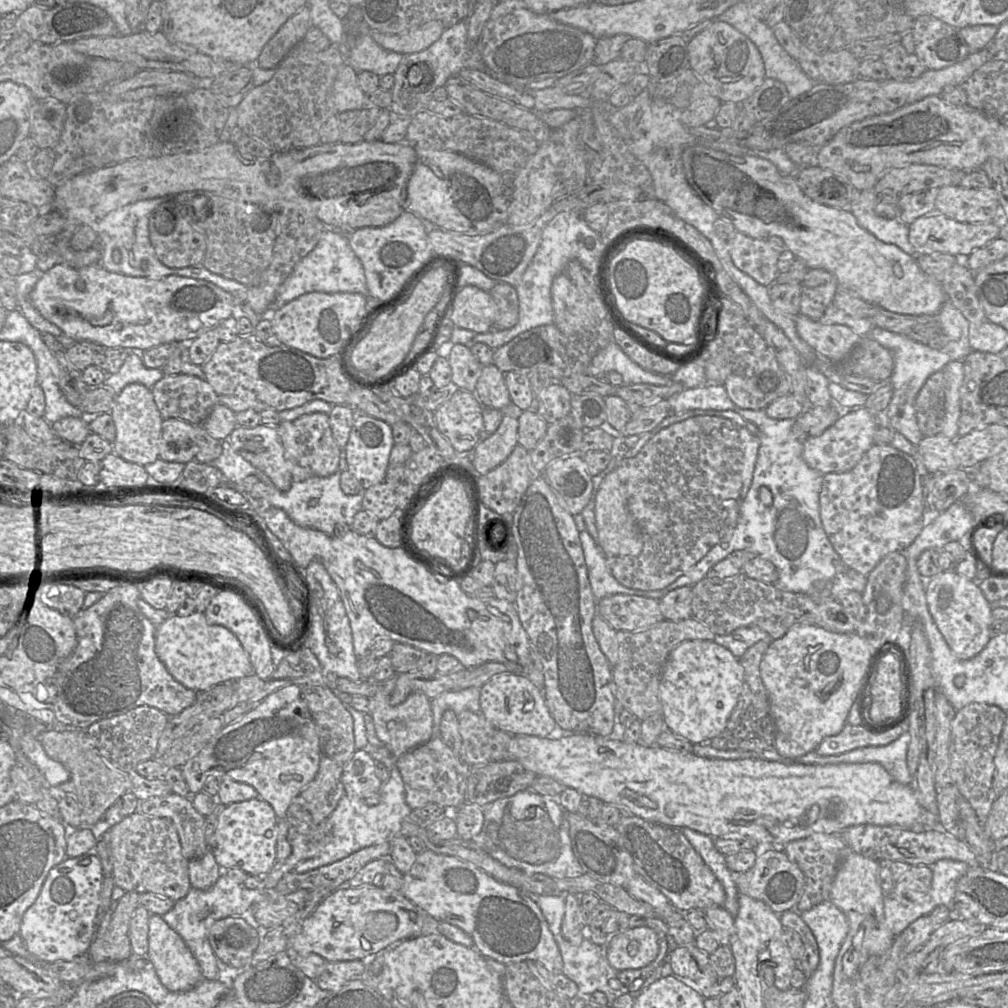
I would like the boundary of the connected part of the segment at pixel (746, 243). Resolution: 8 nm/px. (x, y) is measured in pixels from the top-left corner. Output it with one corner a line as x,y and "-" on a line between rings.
737,231
727,242
732,261
738,269
766,287
776,281
780,252
767,240

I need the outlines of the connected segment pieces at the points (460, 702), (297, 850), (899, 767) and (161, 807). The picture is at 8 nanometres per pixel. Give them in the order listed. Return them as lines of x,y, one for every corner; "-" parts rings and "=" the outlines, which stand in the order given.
455,688
444,691
430,700
435,734
438,734
441,718
446,710
452,710
456,715
465,710
480,712
480,688
=
299,802
288,807
285,820
288,823
288,842
291,854
285,861
275,862
263,877
260,890
273,890
284,874
291,872
302,861
319,854
331,840
330,818
315,822
310,812
=
905,731
898,739
885,746
869,746
849,752
822,756
816,750
794,758
798,764
832,765
841,763
878,763
899,783
914,786
915,777
910,773
907,764
907,750
910,734
=
175,793
151,797
140,802
139,812
171,820
186,859
200,858
209,851
205,841
205,816
197,812
190,798

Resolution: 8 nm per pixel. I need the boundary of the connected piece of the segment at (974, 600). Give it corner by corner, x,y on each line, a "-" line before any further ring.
956,570
942,571
926,579
925,591
930,614
955,656
969,660
978,655
993,636
992,606
978,584

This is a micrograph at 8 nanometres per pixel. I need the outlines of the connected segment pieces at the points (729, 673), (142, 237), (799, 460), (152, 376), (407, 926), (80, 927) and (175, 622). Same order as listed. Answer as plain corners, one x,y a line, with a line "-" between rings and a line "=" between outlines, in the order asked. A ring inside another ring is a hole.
687,640
669,654
660,679
659,695
666,729
692,744
718,736
738,703
744,668
730,650
714,640
=
159,197
137,201
115,209
91,226
99,237
101,249
100,265
106,270
131,277
146,277
159,280
171,275
189,277
209,281
224,291
233,295
237,300
237,313
240,307
245,308
249,287
235,280
222,277
210,272
202,263
185,268
170,268
164,265
156,256
149,238
149,216
164,201
173,197
-
113,250
119,250
120,262
112,260
=
707,384
685,388
682,392
669,397
667,401
672,406
672,414
694,409
732,410
756,424
760,430
760,447
751,486
741,502
736,527
689,571
661,590
637,590
623,586
612,575
601,547
587,531
580,532
588,577
597,601
613,594
661,599
671,590
692,586
707,578
709,570
715,564
736,550
751,551
771,561
779,572
779,578
774,584
785,591
805,593
814,599
838,599
843,592
864,591
867,576
856,572
842,561
824,530
820,517
820,491
824,474
811,468
804,461
802,457
804,441
791,438
791,429
796,419
777,420
770,418
763,409
740,408
729,398
723,385
-
762,487
767,487
771,491
773,497
771,505
765,505
761,501
759,493
=
133,351
118,372
107,374
104,384
108,385
115,397
125,386
138,383
150,388
164,376
160,368
148,368
143,364
141,353
=
364,885
356,888
339,888
332,893
330,893
326,898
324,898
316,907
314,912
305,919
302,925
301,932
291,939
291,945
289,951
289,957
293,953
299,955
309,955
311,953
317,954
323,957
327,962
338,962
338,961
351,961
351,960
363,960
369,955
375,954
381,950
387,949
401,941
411,939
414,937
419,937
427,934
427,916
429,916
423,909
414,905
410,900
408,900
401,891
390,891
381,887
375,887
372,885
=
94,852
81,857
66,857
53,867
38,898
22,918
18,935
21,936
27,950
47,963
71,961
86,954
93,941
103,878
101,860
=
202,612
186,617
170,615
156,627
158,658
171,676
188,689
199,693
253,673
249,657
236,636
223,626
209,624

